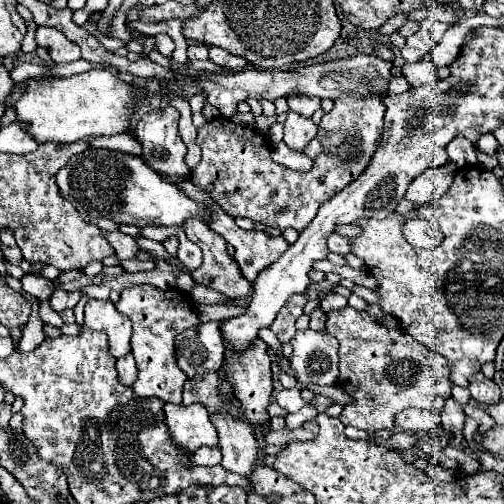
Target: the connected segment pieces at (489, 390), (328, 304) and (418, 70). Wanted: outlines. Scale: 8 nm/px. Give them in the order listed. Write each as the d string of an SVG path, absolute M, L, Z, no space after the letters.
M477 372L475 376L471 376L469 390L471 390L471 398L479 406L483 406L483 408L489 408L493 404L499 404L499 400L501 400L499 386L493 380L487 380L481 372Z
M329 294L325 300L323 300L318 308L323 309L324 312L329 312L330 310L337 310L347 306L348 300L338 294Z
M417 60L413 64L403 66L403 76L411 86L423 86L423 84L433 84L437 80L435 76L435 66L431 60Z

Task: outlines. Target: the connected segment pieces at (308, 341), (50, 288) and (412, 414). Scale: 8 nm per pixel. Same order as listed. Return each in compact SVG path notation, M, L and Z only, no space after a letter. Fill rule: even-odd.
M309 328L305 332L297 332L291 346L293 346L291 366L297 372L299 384L303 386L335 384L339 376L339 370L337 370L339 342L335 340L335 336L327 332L315 332Z
M25 274L20 279L22 289L37 298L39 301L48 300L54 292L54 285L41 275Z
M417 408L403 410L397 416L397 426L407 432L427 432L435 428L439 422L441 422L439 414L429 412L429 410L417 410Z

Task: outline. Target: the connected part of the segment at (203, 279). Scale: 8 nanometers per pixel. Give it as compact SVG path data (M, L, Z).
M187 224L187 238L203 250L203 264L191 272L195 284L213 288L229 298L245 298L251 290L249 280L227 252L227 242L205 224Z

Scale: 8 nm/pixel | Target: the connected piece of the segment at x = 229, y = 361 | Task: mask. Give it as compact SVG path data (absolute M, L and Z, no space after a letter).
M253 340L247 348L243 350L235 350L235 348L227 348L225 352L225 374L229 376L229 382L235 390L235 396L239 398L239 402L243 404L243 412L247 416L247 420L251 424L267 424L269 422L269 414L267 414L267 406L269 406L269 396L271 396L271 370L269 370L269 356L267 356L267 344L263 340Z

